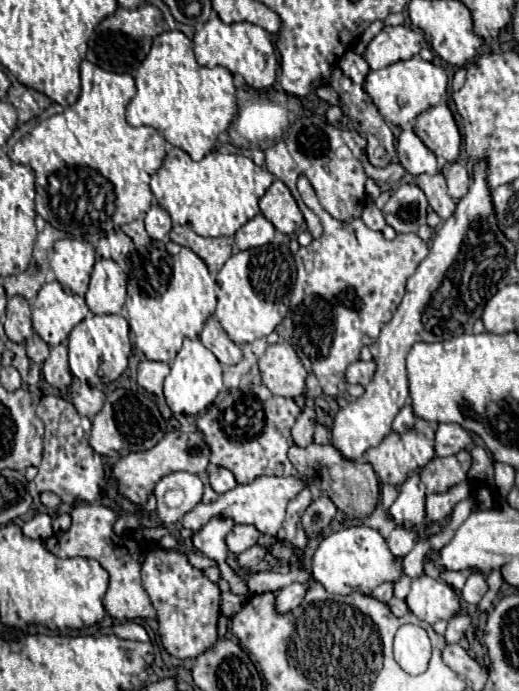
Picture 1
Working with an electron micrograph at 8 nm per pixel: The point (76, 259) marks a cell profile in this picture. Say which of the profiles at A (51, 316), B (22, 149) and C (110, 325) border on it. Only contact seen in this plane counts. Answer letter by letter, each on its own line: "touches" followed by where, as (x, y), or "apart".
A: touches (69, 289)
B: touches (81, 238)
C: apart

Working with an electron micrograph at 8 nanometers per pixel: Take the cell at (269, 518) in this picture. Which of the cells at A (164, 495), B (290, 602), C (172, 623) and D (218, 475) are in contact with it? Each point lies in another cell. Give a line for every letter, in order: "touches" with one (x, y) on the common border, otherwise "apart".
A: touches (190, 509)
B: apart
C: apart
D: touches (228, 490)

